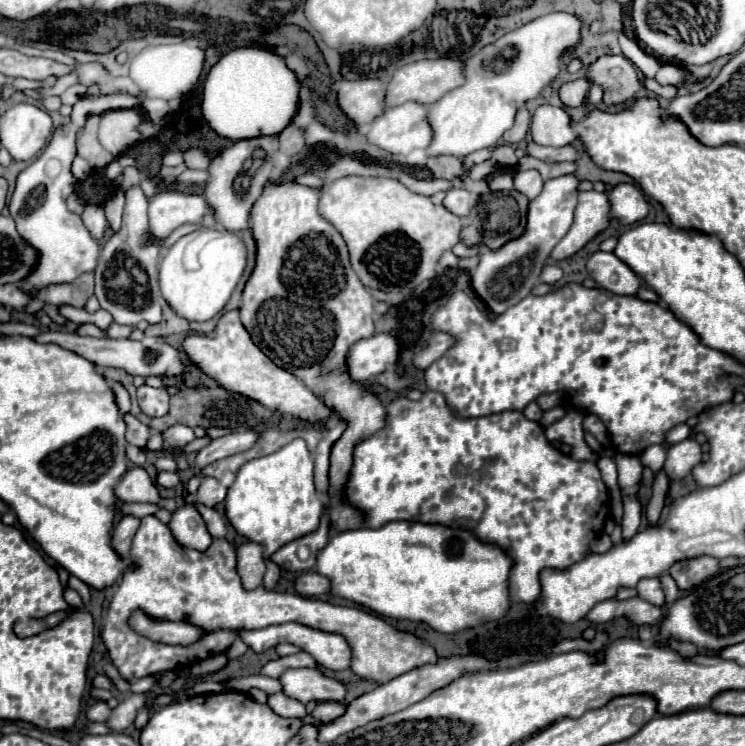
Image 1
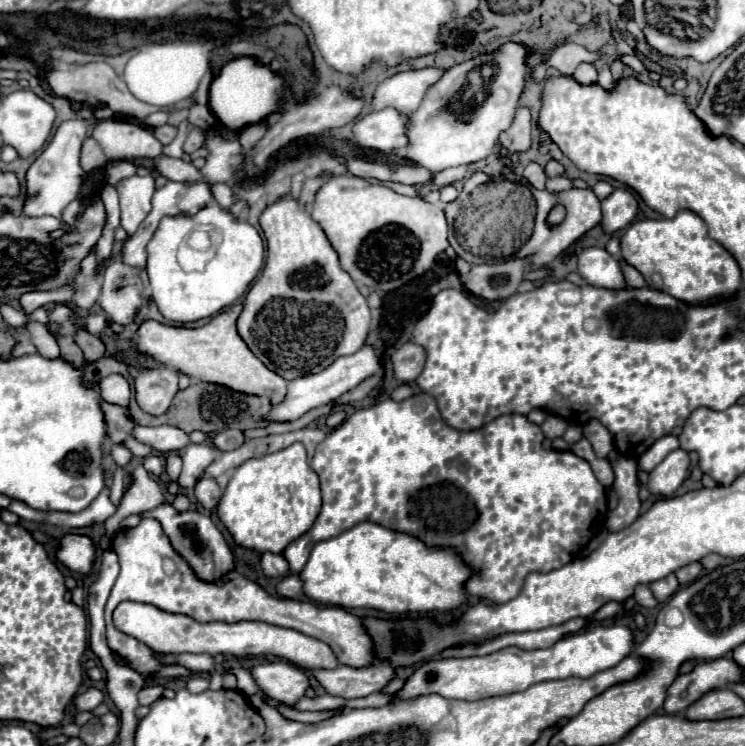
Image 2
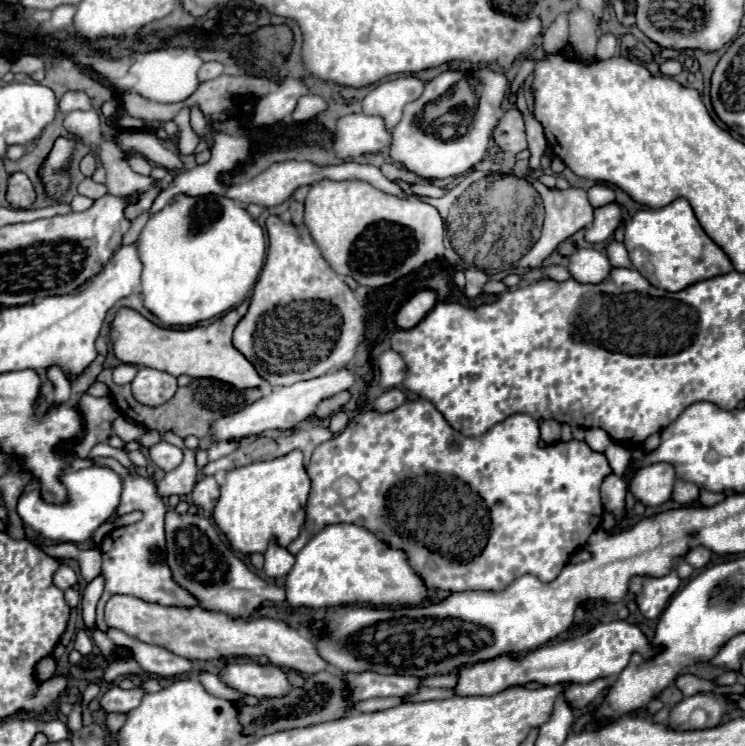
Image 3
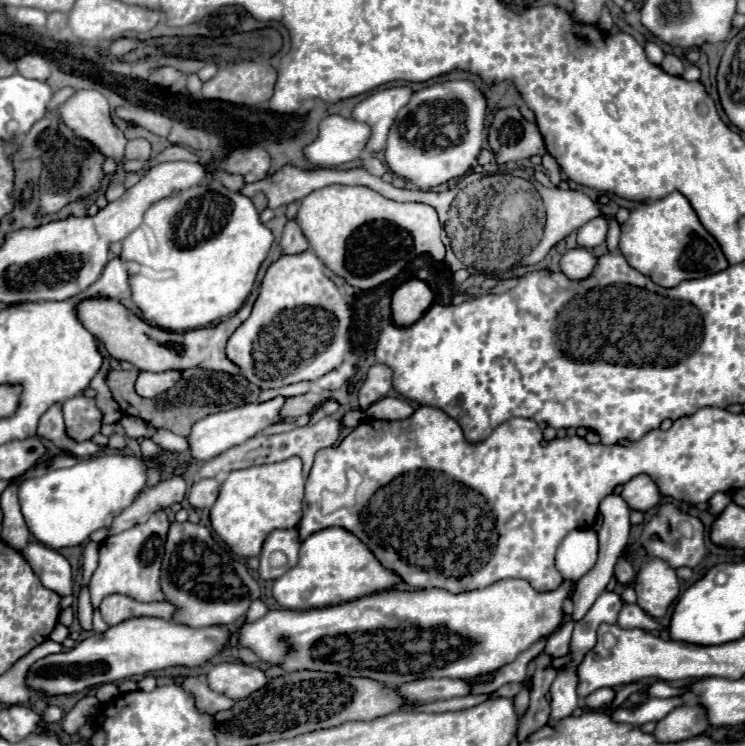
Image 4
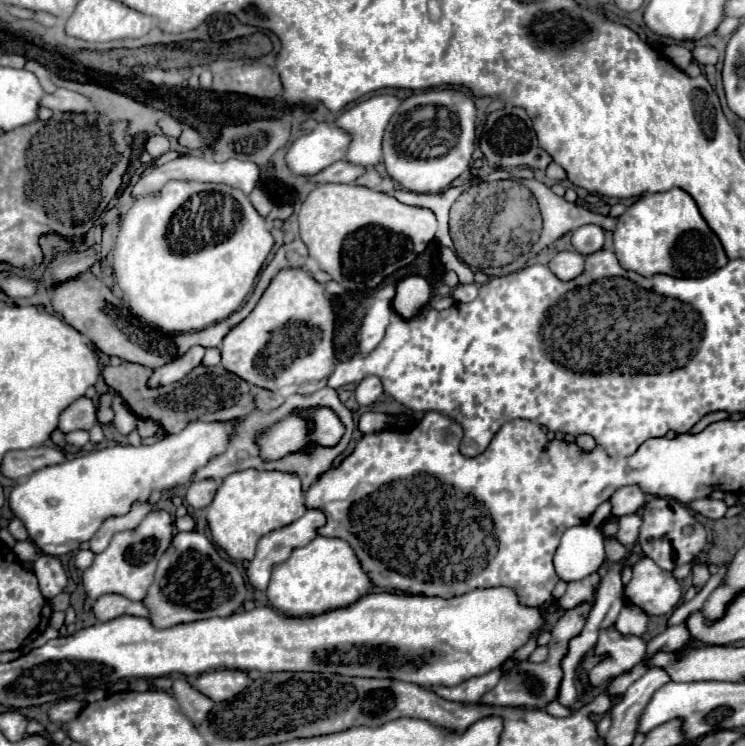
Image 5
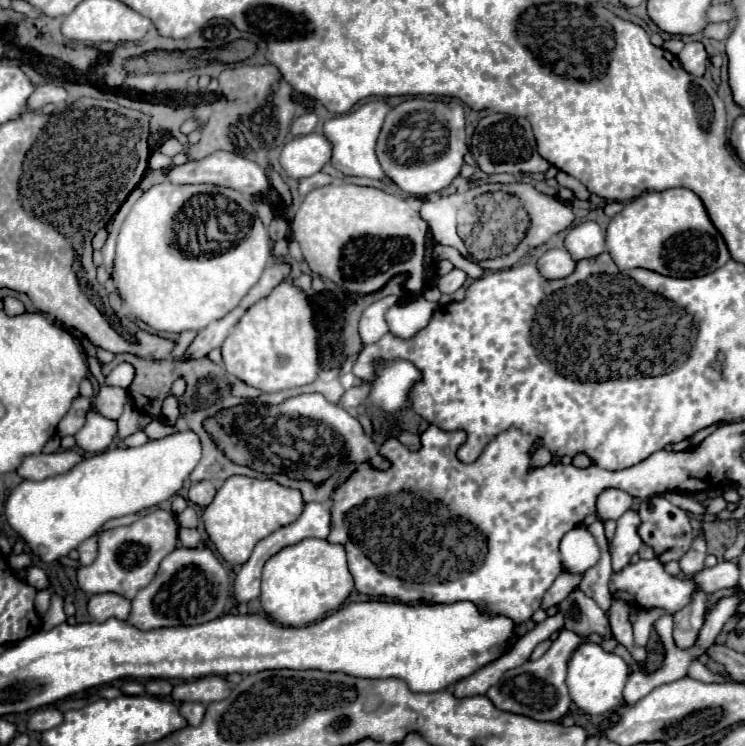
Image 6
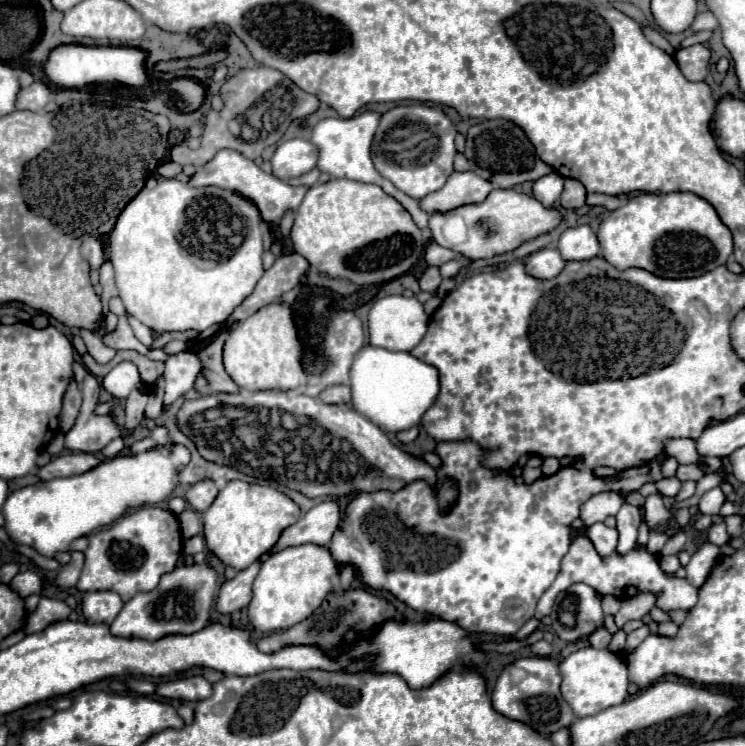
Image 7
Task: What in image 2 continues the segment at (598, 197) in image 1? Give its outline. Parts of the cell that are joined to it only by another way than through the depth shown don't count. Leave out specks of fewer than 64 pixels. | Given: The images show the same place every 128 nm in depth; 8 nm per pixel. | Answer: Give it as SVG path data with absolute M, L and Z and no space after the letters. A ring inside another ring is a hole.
M532 188L532 194L534 194L536 204L538 204L538 216L536 216L536 222L534 222L534 232L532 232L532 238L520 248L516 255L518 258L528 260L532 266L540 268L550 264L560 252L564 252L570 244L574 244L586 230L594 228L600 222L602 212L600 212L600 202L590 188L586 188L586 190L570 188L570 190L564 190L564 192L548 192L548 190ZM556 204L562 204L566 208L566 218L560 224L550 226L548 224L548 212Z

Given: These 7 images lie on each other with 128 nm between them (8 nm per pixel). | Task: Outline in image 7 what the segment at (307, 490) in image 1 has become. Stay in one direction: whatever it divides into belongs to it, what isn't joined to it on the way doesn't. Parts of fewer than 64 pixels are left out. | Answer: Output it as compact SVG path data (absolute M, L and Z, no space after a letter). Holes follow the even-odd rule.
M232 480L204 512L202 520L206 546L212 554L220 558L220 562L224 562L224 566L230 566L238 572L248 568L264 552L268 552L278 542L284 528L292 526L300 516L302 512L298 504L292 502L286 494L274 490L272 486Z

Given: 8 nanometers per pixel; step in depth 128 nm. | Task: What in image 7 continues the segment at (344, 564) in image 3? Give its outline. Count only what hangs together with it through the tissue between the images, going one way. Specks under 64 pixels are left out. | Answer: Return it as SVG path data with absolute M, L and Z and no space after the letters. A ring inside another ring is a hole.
M316 544L288 546L272 554L262 566L252 586L252 600L248 604L248 622L254 632L276 632L288 630L302 622L316 610L326 594L334 588L332 576L336 576L336 562L332 554Z

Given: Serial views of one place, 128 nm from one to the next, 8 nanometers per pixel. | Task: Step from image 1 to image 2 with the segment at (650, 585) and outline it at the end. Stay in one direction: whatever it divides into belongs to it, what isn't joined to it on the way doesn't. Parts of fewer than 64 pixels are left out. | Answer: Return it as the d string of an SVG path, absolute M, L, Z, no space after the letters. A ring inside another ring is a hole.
M638 584L638 586L636 586L634 600L636 600L640 606L646 606L646 608L654 608L654 606L658 606L656 598L652 596L652 592L650 592L650 588L648 588L646 584Z

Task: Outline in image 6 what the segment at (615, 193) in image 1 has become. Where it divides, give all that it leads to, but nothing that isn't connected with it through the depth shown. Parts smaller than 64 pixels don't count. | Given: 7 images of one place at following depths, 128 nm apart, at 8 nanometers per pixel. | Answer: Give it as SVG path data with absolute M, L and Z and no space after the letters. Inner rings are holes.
M582 222L582 224L574 226L566 234L564 246L576 262L584 260L584 258L596 258L606 248L604 234L596 222Z

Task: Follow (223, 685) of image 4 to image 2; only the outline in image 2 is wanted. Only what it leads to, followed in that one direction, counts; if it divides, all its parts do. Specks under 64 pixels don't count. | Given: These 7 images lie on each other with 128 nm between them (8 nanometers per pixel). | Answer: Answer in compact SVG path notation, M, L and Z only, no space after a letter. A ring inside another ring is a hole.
M268 662L252 666L250 674L256 686L266 696L284 704L296 704L310 686L306 672L286 662Z

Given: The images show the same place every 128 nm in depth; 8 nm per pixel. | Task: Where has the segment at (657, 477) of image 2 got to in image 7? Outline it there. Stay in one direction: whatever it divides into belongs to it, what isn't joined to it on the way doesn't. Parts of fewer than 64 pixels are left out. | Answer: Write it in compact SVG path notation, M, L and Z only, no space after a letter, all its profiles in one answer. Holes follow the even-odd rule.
M600 492L586 500L580 506L580 520L584 526L592 526L596 522L604 522L606 516L616 516L620 506L624 504L624 496L618 492Z

